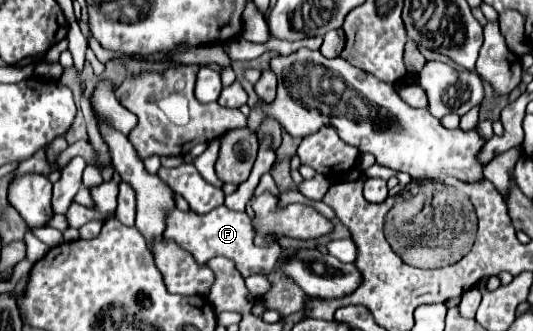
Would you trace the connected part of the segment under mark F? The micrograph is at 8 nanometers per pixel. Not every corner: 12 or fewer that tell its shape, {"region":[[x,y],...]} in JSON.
{"region":[[175,209],[163,237],[197,263],[221,257],[249,277],[279,267],[281,247],[253,245],[247,213]]}

